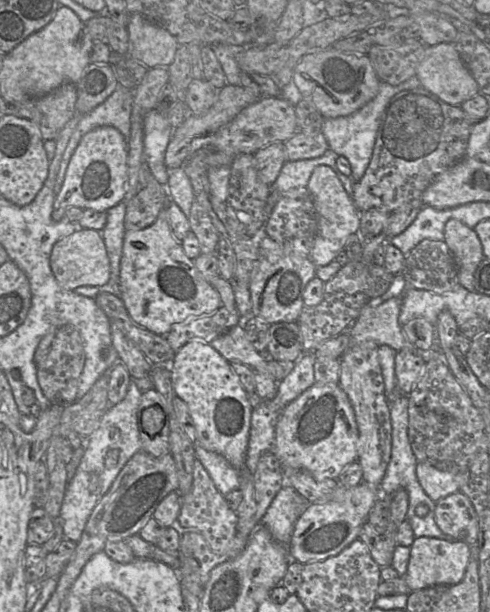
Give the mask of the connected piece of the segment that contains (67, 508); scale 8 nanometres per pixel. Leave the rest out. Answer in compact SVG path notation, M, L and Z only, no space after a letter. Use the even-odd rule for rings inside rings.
M150 376L132 380L125 398L120 403L110 406L99 427L85 440L84 455L72 479L67 482L60 514L56 520L56 522L60 522L63 528L65 539L74 542L80 539L94 507L109 491L127 462L142 449L137 411L142 393L150 389L153 389L153 382ZM110 453L113 459L117 460L117 464L114 467L106 465L106 457Z

